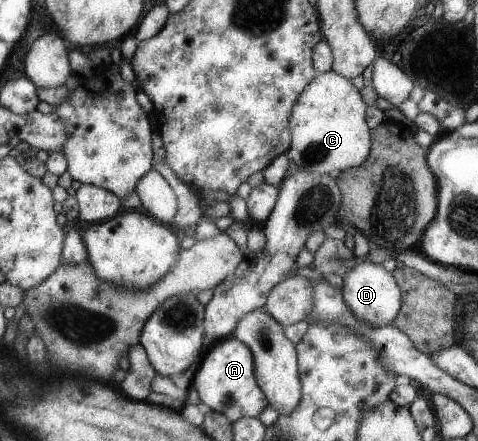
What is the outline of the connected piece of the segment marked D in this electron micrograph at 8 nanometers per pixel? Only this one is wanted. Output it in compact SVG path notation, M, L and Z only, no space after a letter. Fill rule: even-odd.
M370 260L357 261L356 266L342 277L342 281L342 298L345 300L346 306L352 311L354 318L360 319L370 327L380 328L392 324L401 308L400 290L392 275L380 263Z

